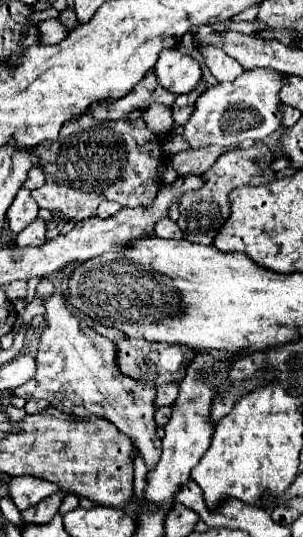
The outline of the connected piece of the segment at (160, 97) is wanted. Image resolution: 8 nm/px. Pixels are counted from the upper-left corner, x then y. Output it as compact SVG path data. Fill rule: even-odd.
M147 72L147 78L143 78L127 96L119 98L117 102L111 102L111 104L95 104L95 106L91 106L89 114L99 120L105 120L105 118L119 120L119 118L127 118L127 114L131 114L137 108L147 108L153 102L171 106L173 100L175 100L175 94L163 90L155 82L155 74Z

